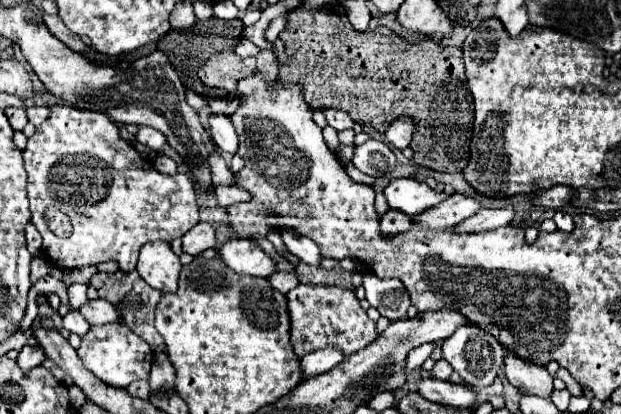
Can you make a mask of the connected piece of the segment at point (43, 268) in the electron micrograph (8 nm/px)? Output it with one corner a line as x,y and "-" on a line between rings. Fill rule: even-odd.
33,258
33,262
31,262
31,282
35,284
39,278
43,278
43,276
47,276
49,274
49,262
47,260
43,260
43,258

